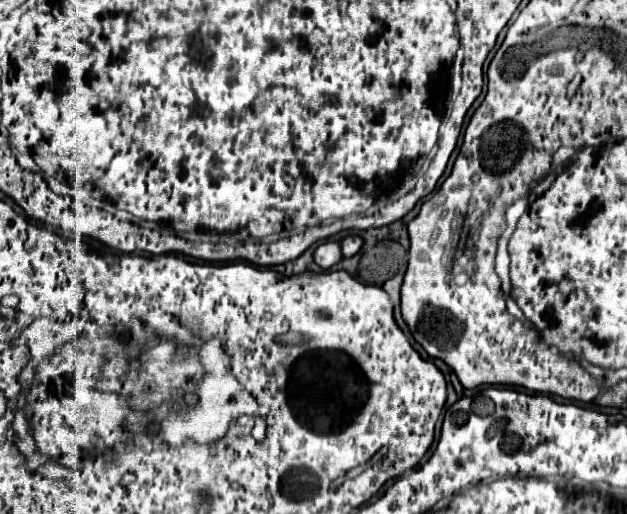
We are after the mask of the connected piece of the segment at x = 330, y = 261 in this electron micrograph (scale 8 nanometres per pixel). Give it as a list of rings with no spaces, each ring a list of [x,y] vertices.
[[[323,242],[315,248],[313,252],[313,260],[321,266],[321,268],[331,268],[333,264],[337,264],[341,260],[341,248],[337,242]]]

